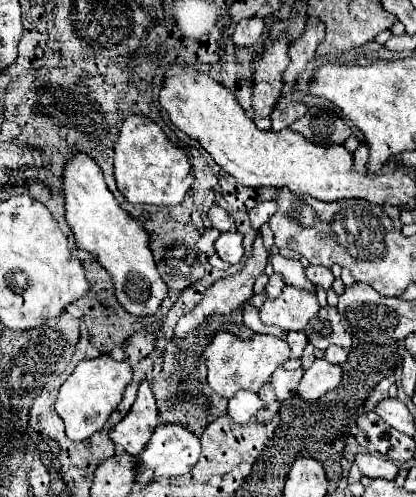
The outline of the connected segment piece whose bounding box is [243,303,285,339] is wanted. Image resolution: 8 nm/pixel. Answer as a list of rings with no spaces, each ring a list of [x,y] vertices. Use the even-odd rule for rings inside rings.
[[[246,303],[243,305],[243,322],[244,324],[252,329],[255,333],[261,334],[272,334],[280,338],[285,337],[285,331],[282,331],[280,327],[276,326],[265,326],[262,324],[259,318],[259,309],[248,306]]]

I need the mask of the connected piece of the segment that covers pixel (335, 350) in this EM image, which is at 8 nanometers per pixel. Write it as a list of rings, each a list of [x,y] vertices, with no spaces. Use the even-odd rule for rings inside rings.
[[[328,347],[324,353],[324,359],[334,363],[334,365],[344,365],[346,363],[346,351],[342,347]]]

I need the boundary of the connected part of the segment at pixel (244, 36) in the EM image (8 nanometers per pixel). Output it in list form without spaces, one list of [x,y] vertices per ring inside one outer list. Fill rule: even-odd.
[[[248,17],[248,19],[240,19],[234,27],[234,43],[238,47],[250,47],[250,45],[256,45],[258,39],[262,37],[264,33],[264,19],[260,17]]]

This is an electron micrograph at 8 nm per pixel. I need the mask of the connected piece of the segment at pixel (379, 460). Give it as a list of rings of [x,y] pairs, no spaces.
[[[358,453],[354,457],[354,463],[360,467],[362,475],[366,477],[386,477],[386,479],[394,479],[398,473],[398,465],[390,459],[384,457],[376,457],[376,455],[366,455],[366,453]]]

